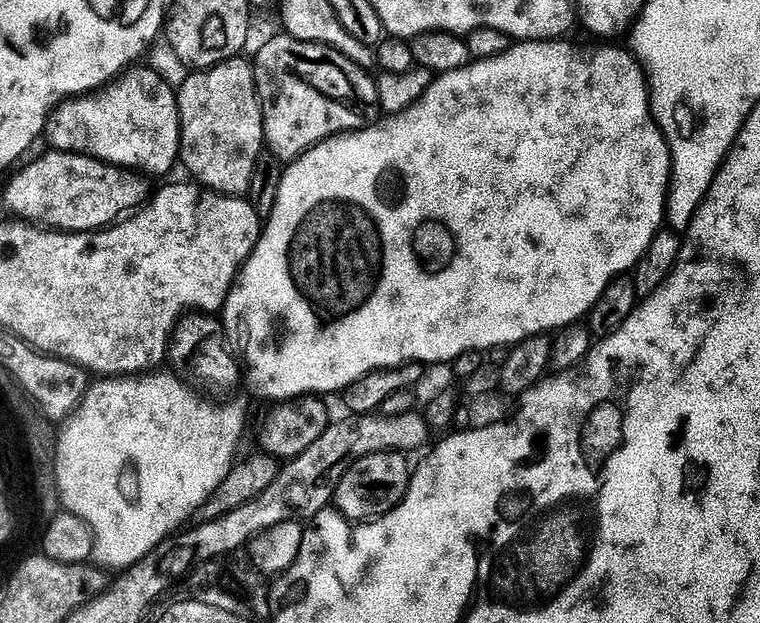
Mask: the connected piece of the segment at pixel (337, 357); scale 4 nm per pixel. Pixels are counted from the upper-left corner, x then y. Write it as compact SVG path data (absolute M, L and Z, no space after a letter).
M567 39L541 40L539 42L516 42L507 48L498 58L477 60L468 64L462 70L441 72L433 79L432 84L422 94L422 98L414 105L399 112L397 116L388 116L371 126L360 129L359 132L346 132L343 136L334 136L331 140L324 140L316 144L308 152L303 152L297 160L291 161L284 169L282 186L278 186L278 202L274 210L266 217L262 228L260 241L240 269L238 283L228 295L228 301L222 309L222 321L227 339L237 348L244 351L242 364L246 369L246 382L248 388L256 396L261 396L268 402L283 402L295 400L301 396L325 394L324 392L343 393L354 382L371 372L378 372L385 368L398 368L401 364L419 362L425 366L431 364L447 365L457 360L467 352L484 352L488 348L500 348L503 344L519 345L529 341L533 336L542 336L564 330L568 325L583 321L591 313L598 298L612 285L612 281L621 274L628 274L645 259L652 239L665 227L665 212L667 210L668 189L672 181L672 155L668 149L666 138L657 126L656 119L652 117L652 101L648 90L648 78L644 75L643 67L631 51L623 52L620 48L596 48L593 52L583 52L572 44L567 44Z

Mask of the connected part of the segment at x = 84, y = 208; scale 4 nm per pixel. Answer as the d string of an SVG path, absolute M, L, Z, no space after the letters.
M48 150L45 156L40 157L34 164L25 165L20 172L28 178L28 184L26 184L28 200L32 200L34 206L30 206L28 210L20 208L15 215L37 226L69 234L94 232L115 225L125 214L139 209L150 196L147 184L149 181L143 175L125 170L115 164L106 164L102 160L94 160L90 156L77 156L74 152Z

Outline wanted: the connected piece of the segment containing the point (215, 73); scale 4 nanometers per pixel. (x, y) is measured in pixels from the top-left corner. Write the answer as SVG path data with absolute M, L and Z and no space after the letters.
M237 58L213 68L193 71L189 76L192 77L178 88L179 163L182 168L184 164L197 185L221 192L224 198L243 197L250 190L256 163L266 148L256 69L247 59Z

